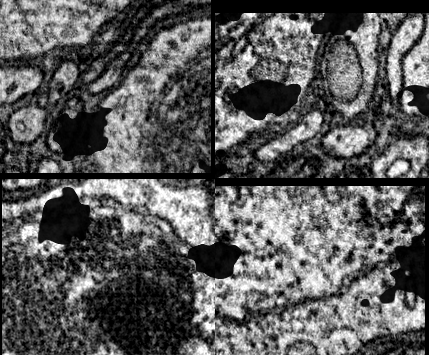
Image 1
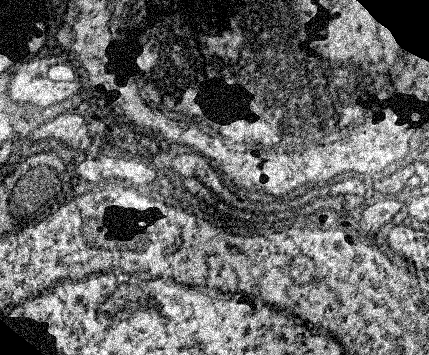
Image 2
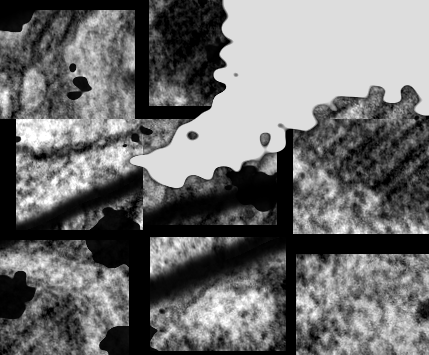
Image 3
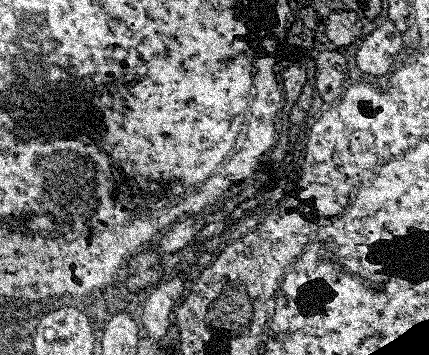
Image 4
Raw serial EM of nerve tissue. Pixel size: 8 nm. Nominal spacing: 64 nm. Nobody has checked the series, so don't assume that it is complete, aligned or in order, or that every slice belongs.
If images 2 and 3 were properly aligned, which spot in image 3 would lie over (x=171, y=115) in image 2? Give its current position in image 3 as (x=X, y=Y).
(x=281, y=271)

